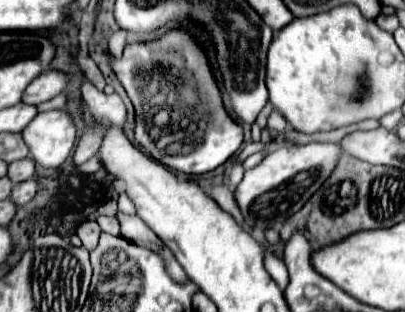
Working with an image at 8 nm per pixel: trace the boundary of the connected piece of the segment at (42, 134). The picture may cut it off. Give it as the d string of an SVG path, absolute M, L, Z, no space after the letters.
M50 110L28 122L22 138L38 168L58 168L74 152L76 128L64 110Z

